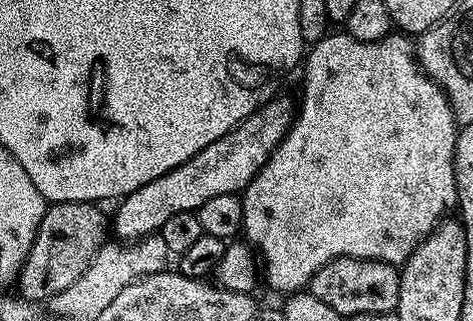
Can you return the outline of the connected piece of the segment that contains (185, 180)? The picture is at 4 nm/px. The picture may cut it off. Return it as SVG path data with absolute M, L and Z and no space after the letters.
M283 95L259 107L248 119L244 119L228 135L220 135L216 143L208 143L204 151L192 155L188 163L160 175L160 179L152 179L152 183L144 183L136 191L117 202L118 210L112 213L112 233L115 238L129 243L139 237L149 237L161 230L162 224L171 215L192 213L198 210L200 203L212 199L216 195L229 193L241 194L246 185L260 171L275 146L282 141L289 129L296 112L295 102Z

